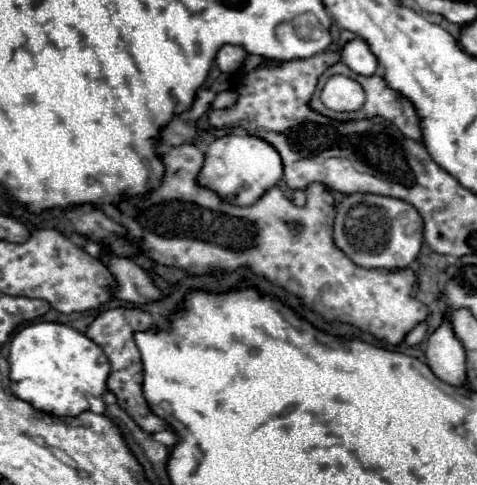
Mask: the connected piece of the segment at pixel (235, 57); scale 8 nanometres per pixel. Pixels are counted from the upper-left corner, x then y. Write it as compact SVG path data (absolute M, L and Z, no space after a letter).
M222 46L218 56L216 56L216 64L218 64L218 68L222 72L232 74L232 72L236 72L240 68L240 64L246 58L246 54L248 52L242 46Z

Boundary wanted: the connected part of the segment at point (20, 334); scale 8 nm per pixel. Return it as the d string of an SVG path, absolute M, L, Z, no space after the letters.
M32 322L18 330L9 344L12 392L54 416L76 416L88 410L90 398L100 398L110 372L108 358L86 334L58 322Z

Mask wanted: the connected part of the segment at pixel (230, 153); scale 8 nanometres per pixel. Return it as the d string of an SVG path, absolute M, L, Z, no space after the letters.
M238 132L226 134L218 138L214 144L210 144L200 178L204 178L204 182L208 182L208 186L212 186L212 190L216 190L216 194L222 196L222 200L248 206L256 202L256 198L260 198L264 190L276 186L282 174L284 174L282 158L272 144L258 136Z

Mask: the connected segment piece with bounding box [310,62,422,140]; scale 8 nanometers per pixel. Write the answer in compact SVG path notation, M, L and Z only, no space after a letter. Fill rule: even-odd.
M338 62L338 64L334 64L334 66L330 66L330 68L320 76L318 86L316 86L316 92L314 92L312 100L310 100L310 108L312 108L314 112L322 114L322 116L328 116L328 118L332 118L332 120L340 120L340 122L348 122L348 120L364 120L364 118L380 116L380 118L384 118L384 120L392 122L392 124L394 124L394 126L396 126L396 128L398 128L406 138L412 138L412 140L420 140L420 134L422 134L422 132L420 132L420 116L418 116L418 112L416 112L414 104L412 104L404 94L400 94L400 92L392 90L380 74L360 76L360 74L352 72L348 66L340 66L340 62ZM334 74L350 76L350 78L358 80L358 82L364 86L364 92L366 92L366 104L362 106L362 110L358 110L358 112L348 112L348 114L338 114L338 112L328 112L328 110L326 110L326 106L320 102L320 90L322 90L322 86L326 84L326 80L328 80L330 76L334 76Z

